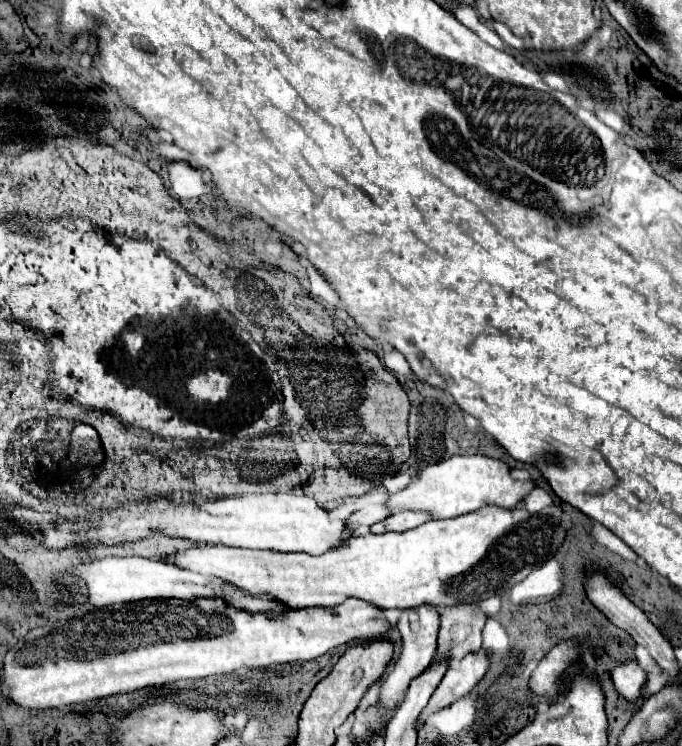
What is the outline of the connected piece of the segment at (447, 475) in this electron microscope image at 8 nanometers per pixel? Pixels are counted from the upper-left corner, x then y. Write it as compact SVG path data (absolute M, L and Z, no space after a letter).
M453 455L445 461L435 465L421 467L417 479L409 483L405 489L393 493L387 499L387 507L393 513L399 511L425 511L431 519L451 519L463 513L471 513L481 505L499 505L499 507L513 507L523 501L523 497L535 487L531 479L515 481L509 475L509 467L491 457L483 455Z

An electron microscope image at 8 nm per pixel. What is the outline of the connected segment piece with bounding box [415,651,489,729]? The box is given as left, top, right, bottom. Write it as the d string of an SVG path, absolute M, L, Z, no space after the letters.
M485 651L467 655L463 661L459 661L459 667L449 667L447 673L443 675L443 681L439 683L439 687L431 695L427 707L421 711L415 727L421 729L427 721L425 719L427 715L439 711L443 707L449 707L457 699L469 695L475 689L475 685L483 679L487 667L489 667L489 661L487 661Z

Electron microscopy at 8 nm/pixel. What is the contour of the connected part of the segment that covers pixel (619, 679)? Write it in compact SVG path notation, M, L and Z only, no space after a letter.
M629 661L625 665L615 667L611 677L613 677L613 683L615 683L617 691L627 701L633 703L637 697L641 697L641 687L645 683L645 673L639 669L639 665L635 661Z

